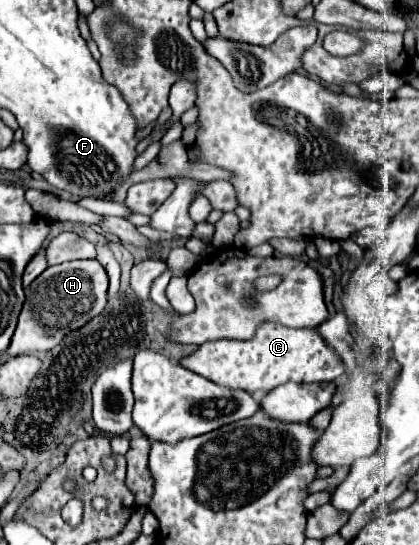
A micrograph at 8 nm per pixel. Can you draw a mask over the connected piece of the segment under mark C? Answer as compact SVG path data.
M265 323L257 329L257 337L249 341L233 341L233 339L221 339L203 343L195 353L189 357L179 359L179 363L221 385L227 389L241 389L247 393L255 391L273 391L275 387L283 383L323 383L323 381L335 381L343 375L343 361L335 355L333 349L323 341L323 337L317 333L317 329L291 329L283 327L279 323Z

